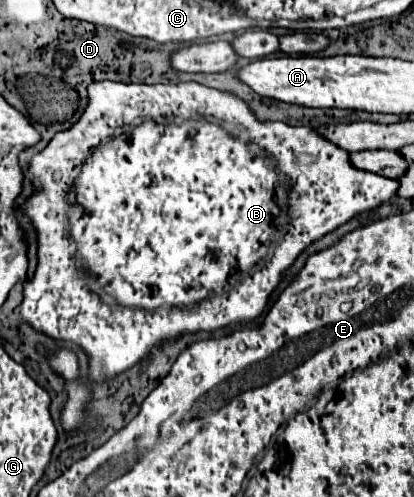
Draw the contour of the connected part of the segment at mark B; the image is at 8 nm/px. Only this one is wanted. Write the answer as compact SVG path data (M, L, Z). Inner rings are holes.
M114 80L92 82L88 86L88 104L82 110L76 124L68 130L54 134L48 146L42 152L36 152L30 158L28 174L32 178L34 194L18 206L18 210L30 218L36 230L36 244L38 244L38 266L32 280L24 286L24 300L20 306L22 322L28 322L40 334L50 336L52 340L76 344L88 356L88 380L94 384L104 384L118 374L130 370L140 360L148 358L166 342L174 342L186 334L196 334L200 330L218 330L230 324L244 324L254 322L266 310L274 290L280 286L284 272L294 264L294 260L316 240L324 238L328 232L336 230L338 226L350 222L354 216L362 212L370 212L384 202L390 202L398 192L398 180L384 178L380 174L370 174L366 170L358 170L350 162L350 154L330 142L324 134L318 134L316 128L308 126L288 126L278 120L258 120L250 106L230 94L218 92L216 88L208 88L196 82L182 82L182 84L124 84ZM236 124L246 126L250 140L242 140L240 136L230 134L224 126ZM78 170L74 176L72 186L68 186L68 172ZM104 294L110 296L114 302L104 302Z

